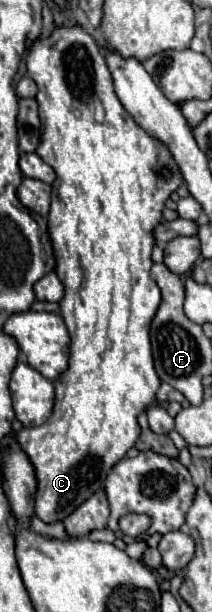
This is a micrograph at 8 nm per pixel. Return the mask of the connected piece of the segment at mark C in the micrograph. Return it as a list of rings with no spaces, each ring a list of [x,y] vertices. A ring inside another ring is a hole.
[[[61,27],[55,29],[51,37],[47,39],[37,39],[29,51],[27,57],[27,75],[37,83],[39,93],[37,93],[37,103],[39,103],[39,117],[41,117],[41,125],[43,125],[43,135],[41,135],[41,143],[37,147],[37,155],[53,167],[55,171],[55,183],[53,183],[53,195],[51,195],[51,211],[47,217],[47,227],[49,227],[49,237],[51,237],[51,245],[53,245],[53,255],[57,259],[55,263],[55,273],[61,279],[65,293],[63,299],[59,301],[61,307],[61,317],[67,325],[67,331],[71,335],[71,355],[69,355],[69,369],[65,373],[61,373],[53,385],[55,385],[55,407],[53,407],[53,415],[47,423],[43,423],[41,427],[27,427],[23,431],[17,433],[17,441],[21,443],[23,451],[29,455],[31,463],[35,465],[35,473],[37,473],[37,497],[35,497],[35,515],[41,517],[47,523],[53,521],[63,521],[67,515],[73,513],[73,509],[77,509],[87,497],[91,497],[99,487],[101,481],[107,477],[107,473],[113,469],[113,465],[117,461],[121,461],[127,453],[127,449],[131,449],[139,437],[139,423],[137,423],[137,415],[143,413],[153,401],[155,401],[155,393],[161,385],[155,367],[153,367],[153,357],[151,357],[151,343],[149,343],[149,327],[151,327],[151,319],[157,313],[157,307],[161,303],[161,293],[159,287],[155,285],[155,281],[149,277],[151,271],[151,253],[153,253],[153,231],[157,225],[163,223],[163,209],[165,209],[165,201],[169,199],[169,195],[181,185],[183,177],[179,173],[177,163],[173,161],[169,149],[165,145],[161,145],[157,139],[149,137],[135,121],[133,117],[125,111],[125,107],[121,105],[119,97],[113,91],[113,77],[107,69],[105,57],[101,55],[99,45],[93,41],[93,37],[83,31],[81,27]]]

